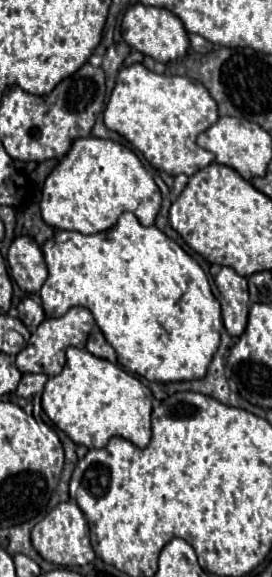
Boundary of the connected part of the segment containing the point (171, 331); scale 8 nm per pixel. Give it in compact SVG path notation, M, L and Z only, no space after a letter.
M122 213L118 223L108 229L108 231L102 231L102 233L94 233L94 235L82 235L78 231L56 231L52 239L48 239L44 245L42 245L42 253L44 253L44 261L46 261L46 267L48 267L48 279L46 283L42 285L42 291L40 291L40 297L42 297L42 307L46 311L46 317L62 317L70 307L86 307L92 311L98 327L102 329L106 341L116 349L116 355L118 355L118 363L122 367L126 367L126 371L130 373L136 373L148 381L158 381L158 383L168 383L168 381L192 381L192 379L202 379L206 375L206 369L212 361L212 355L216 353L218 349L218 343L220 343L220 335L218 332L223 327L221 306L218 300L214 296L212 289L210 289L210 283L208 283L208 277L206 273L202 271L202 267L176 243L172 241L166 233L162 233L158 227L146 227L142 225L134 213Z

